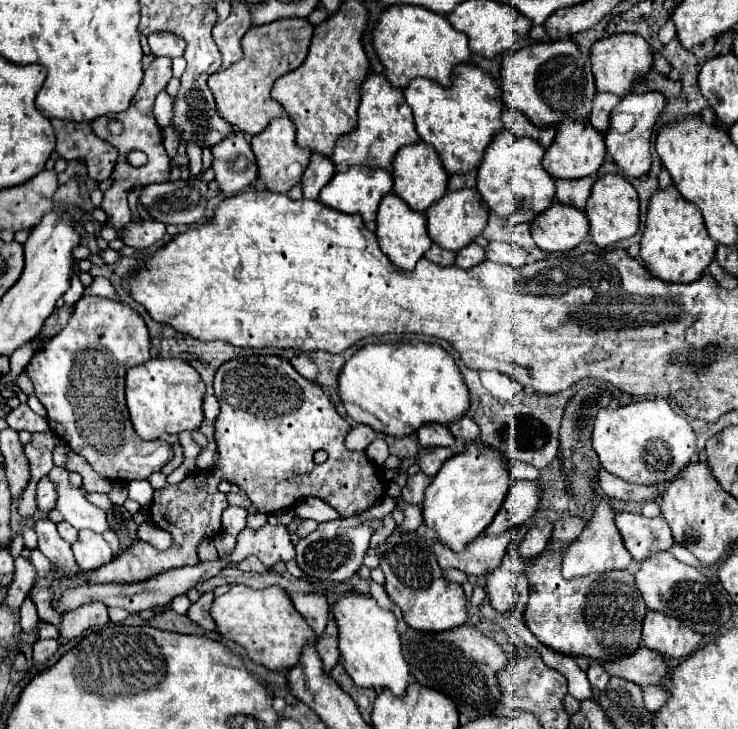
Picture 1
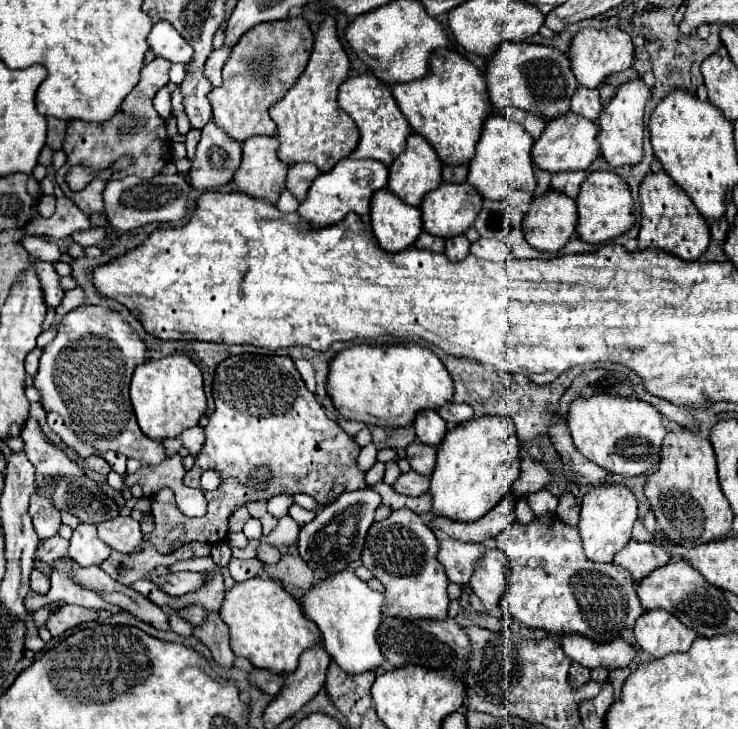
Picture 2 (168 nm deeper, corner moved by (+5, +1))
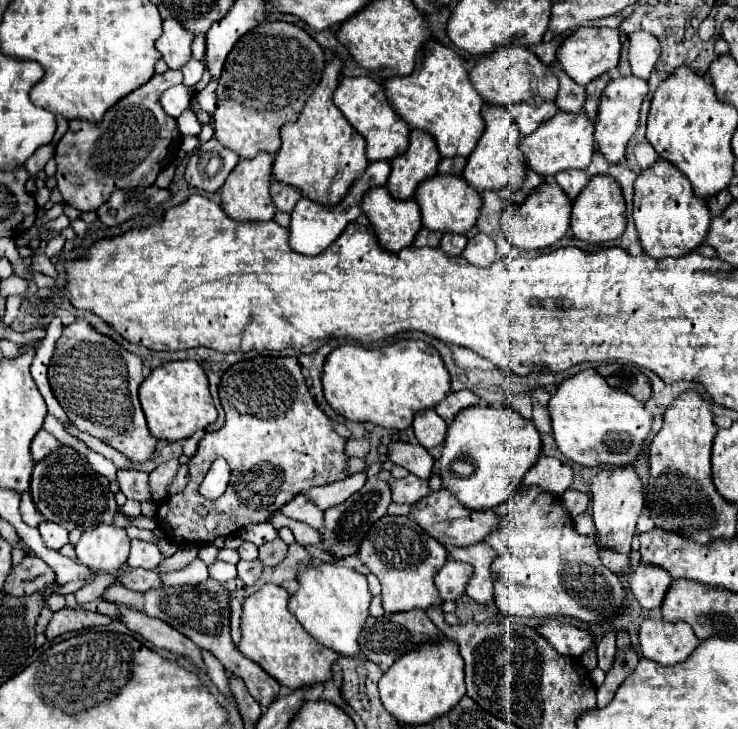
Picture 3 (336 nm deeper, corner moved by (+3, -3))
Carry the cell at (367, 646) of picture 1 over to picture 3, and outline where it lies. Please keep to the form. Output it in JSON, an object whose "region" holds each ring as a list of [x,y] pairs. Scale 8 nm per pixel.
{"region":[[[300,563],[296,571],[300,587],[294,595],[290,595],[290,611],[320,645],[330,647],[340,655],[358,655],[358,637],[366,617],[370,615],[370,589],[366,577],[350,567],[332,563],[322,563],[318,567],[312,563]]]}

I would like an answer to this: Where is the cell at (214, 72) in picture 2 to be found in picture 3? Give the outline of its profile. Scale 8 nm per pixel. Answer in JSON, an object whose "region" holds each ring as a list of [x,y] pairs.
{"region":[[[218,81],[208,83],[200,93],[194,95],[194,99],[192,99],[192,103],[190,103],[190,109],[192,109],[194,113],[196,113],[196,111],[206,111],[206,113],[212,113],[212,111],[214,111],[214,107],[216,107],[216,95],[214,95],[216,83],[218,83]]]}

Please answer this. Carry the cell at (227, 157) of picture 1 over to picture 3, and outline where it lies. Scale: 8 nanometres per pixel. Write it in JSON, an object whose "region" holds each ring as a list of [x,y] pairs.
{"region":[[[210,139],[192,151],[184,179],[188,181],[188,185],[212,193],[224,185],[226,177],[236,167],[236,163],[236,153],[222,147],[216,139]]]}

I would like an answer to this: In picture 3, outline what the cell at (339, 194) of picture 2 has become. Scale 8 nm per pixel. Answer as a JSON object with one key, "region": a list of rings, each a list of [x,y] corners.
{"region":[[[376,161],[376,163],[368,163],[366,171],[362,173],[362,177],[352,185],[352,189],[348,191],[348,195],[342,199],[340,205],[336,207],[324,207],[324,205],[318,205],[306,197],[302,197],[294,211],[290,213],[292,221],[290,221],[290,237],[288,237],[288,243],[290,243],[290,249],[292,251],[298,251],[302,255],[314,255],[314,253],[320,253],[324,251],[326,247],[330,247],[330,243],[334,243],[334,239],[346,229],[348,223],[356,221],[360,215],[362,215],[362,209],[360,209],[360,201],[364,197],[364,193],[372,187],[378,187],[378,185],[386,185],[386,179],[390,175],[390,163],[388,161]]]}

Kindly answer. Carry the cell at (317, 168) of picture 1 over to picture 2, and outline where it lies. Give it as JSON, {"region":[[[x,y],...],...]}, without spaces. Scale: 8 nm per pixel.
{"region":[[[296,163],[290,167],[288,171],[288,177],[286,177],[286,189],[292,191],[292,195],[298,199],[298,201],[304,201],[306,199],[306,193],[308,193],[308,187],[312,185],[312,181],[320,175],[318,167],[312,165],[312,163]]]}

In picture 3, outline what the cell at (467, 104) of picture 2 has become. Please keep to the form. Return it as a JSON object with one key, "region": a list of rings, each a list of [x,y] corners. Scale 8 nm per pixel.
{"region":[[[434,39],[426,41],[412,75],[386,79],[384,91],[394,111],[410,127],[424,129],[436,139],[442,157],[468,157],[474,151],[484,131],[484,119],[480,115],[484,101],[470,83],[468,71],[458,53]]]}

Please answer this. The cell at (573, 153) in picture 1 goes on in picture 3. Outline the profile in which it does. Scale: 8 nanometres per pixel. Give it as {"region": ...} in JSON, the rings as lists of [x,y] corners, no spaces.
{"region":[[[558,111],[552,119],[546,119],[538,131],[522,137],[522,153],[528,169],[536,171],[540,177],[550,179],[558,171],[566,169],[586,169],[590,165],[594,153],[594,123],[586,117],[586,113],[566,113]]]}

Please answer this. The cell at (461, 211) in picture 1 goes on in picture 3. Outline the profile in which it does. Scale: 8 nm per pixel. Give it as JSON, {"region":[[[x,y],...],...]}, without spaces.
{"region":[[[434,175],[430,179],[426,179],[424,183],[420,183],[418,191],[414,193],[416,203],[420,205],[420,213],[422,213],[422,225],[428,227],[430,231],[452,231],[452,233],[468,233],[482,209],[482,197],[480,193],[470,187],[462,177],[456,175]]]}

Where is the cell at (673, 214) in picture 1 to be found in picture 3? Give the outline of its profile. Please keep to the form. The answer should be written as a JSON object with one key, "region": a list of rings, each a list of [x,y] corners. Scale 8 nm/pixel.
{"region":[[[658,159],[634,181],[634,221],[644,253],[654,259],[682,257],[694,251],[710,227],[706,199],[694,195],[690,181],[666,159]]]}

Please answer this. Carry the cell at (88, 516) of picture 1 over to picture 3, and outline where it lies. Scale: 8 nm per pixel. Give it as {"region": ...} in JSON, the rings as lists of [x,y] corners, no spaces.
{"region":[[[132,541],[132,551],[128,557],[128,565],[130,567],[142,567],[148,571],[158,571],[158,565],[164,561],[164,555],[160,553],[160,549],[154,543],[146,543],[146,541]]]}

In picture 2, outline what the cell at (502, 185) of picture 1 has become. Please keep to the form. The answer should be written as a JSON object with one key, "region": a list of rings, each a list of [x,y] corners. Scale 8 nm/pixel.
{"region":[[[504,115],[488,117],[482,129],[482,137],[476,145],[476,155],[468,165],[468,183],[474,185],[484,199],[508,201],[512,207],[528,209],[536,191],[536,177],[530,159],[532,145],[534,141],[518,123],[510,121]]]}

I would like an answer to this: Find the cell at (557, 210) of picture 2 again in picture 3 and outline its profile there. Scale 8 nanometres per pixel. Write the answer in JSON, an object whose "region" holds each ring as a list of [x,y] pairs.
{"region":[[[544,181],[524,199],[524,203],[518,205],[514,213],[502,213],[502,229],[504,235],[520,249],[544,249],[566,235],[570,227],[570,211],[572,201],[570,197],[566,197],[562,187],[558,187],[558,183],[554,181]]]}

